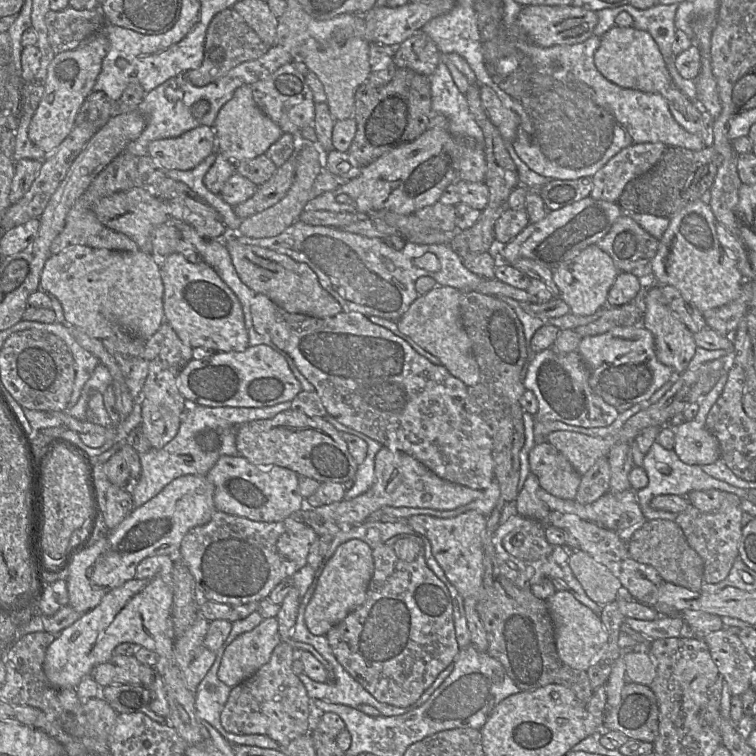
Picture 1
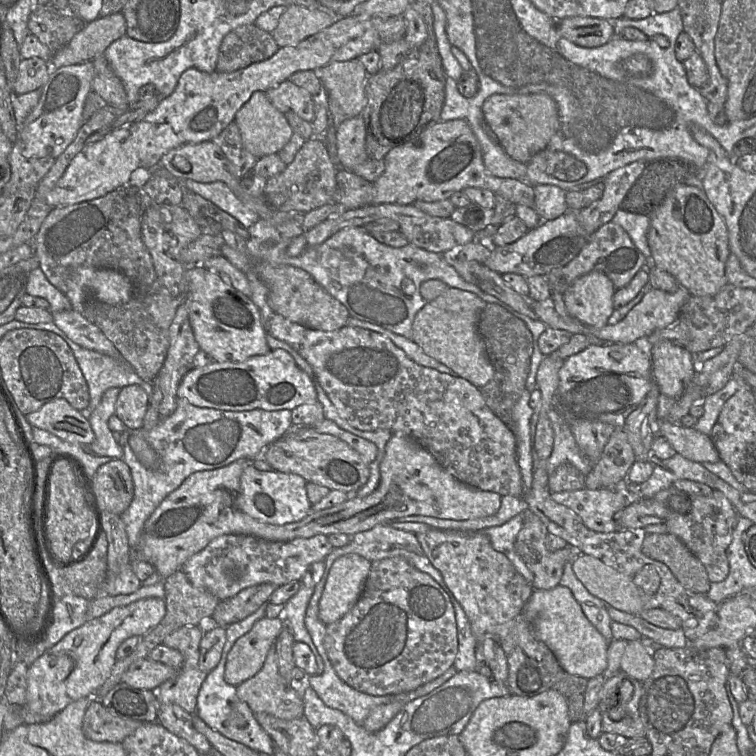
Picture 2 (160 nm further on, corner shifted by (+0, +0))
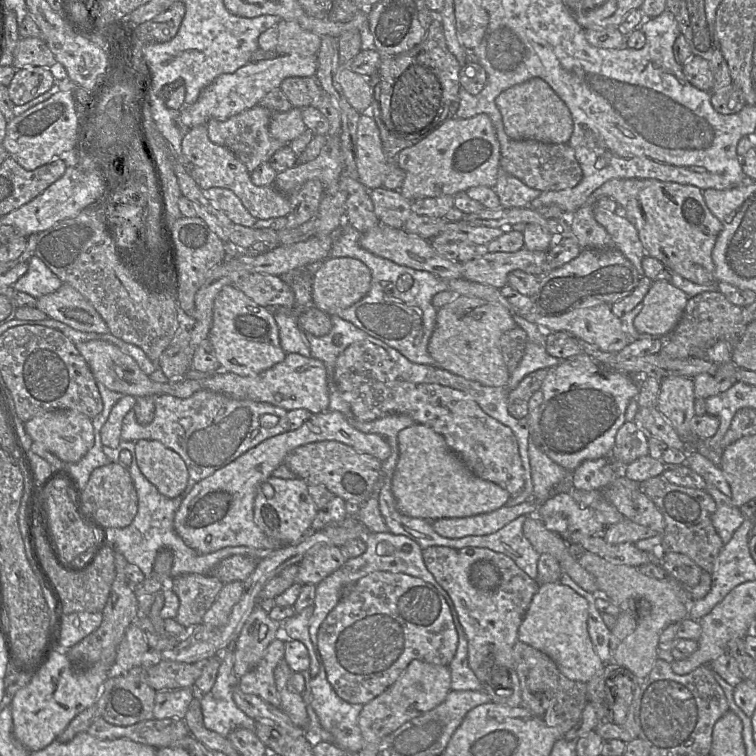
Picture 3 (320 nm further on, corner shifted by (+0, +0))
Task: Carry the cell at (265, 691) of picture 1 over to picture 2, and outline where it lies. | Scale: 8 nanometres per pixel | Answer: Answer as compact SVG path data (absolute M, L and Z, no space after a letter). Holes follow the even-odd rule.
M274 642L262 668L254 676L236 686L236 695L250 707L254 714L267 713L277 718L292 720L304 717L303 698L296 687L292 680L287 681L279 672Z

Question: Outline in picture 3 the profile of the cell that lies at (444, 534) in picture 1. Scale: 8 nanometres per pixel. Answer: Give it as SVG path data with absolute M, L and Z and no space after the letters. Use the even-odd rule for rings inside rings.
M429 546L422 550L422 555L426 568L448 593L453 602L459 623L468 642L469 667L477 678L481 678L481 668L489 662L486 653L481 653L481 646L493 646L493 649L491 649L491 662L498 669L492 669L492 671L496 672L495 675L503 676L495 676L494 681L496 683L492 686L498 690L498 680L505 678L507 683L503 691L509 689L510 679L507 672L501 669L513 670L513 647L518 641L518 629L540 584L520 569L510 557L488 548L464 547L456 549L447 546Z

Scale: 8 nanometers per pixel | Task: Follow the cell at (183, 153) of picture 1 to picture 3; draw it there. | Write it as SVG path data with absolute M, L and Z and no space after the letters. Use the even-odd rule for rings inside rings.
M202 124L188 130L182 139L182 151L188 159L188 172L201 189L223 187L230 189L241 200L244 207L256 219L287 217L290 212L289 197L273 185L256 186L247 167L228 148L213 143L208 136L207 125Z

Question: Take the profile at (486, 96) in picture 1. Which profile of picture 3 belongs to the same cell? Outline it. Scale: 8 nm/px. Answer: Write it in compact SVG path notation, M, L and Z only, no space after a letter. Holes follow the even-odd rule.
M539 77L531 78L502 91L495 99L503 120L504 130L511 140L532 139L544 143L567 143L573 131L569 108Z

